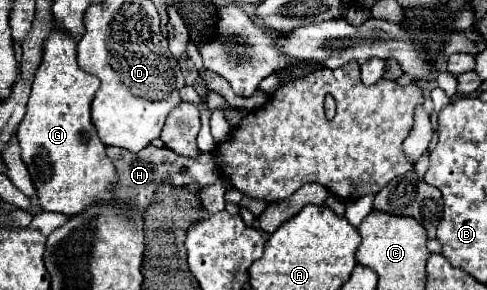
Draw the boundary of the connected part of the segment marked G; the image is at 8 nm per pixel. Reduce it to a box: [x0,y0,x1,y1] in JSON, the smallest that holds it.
[17,30,125,218]

